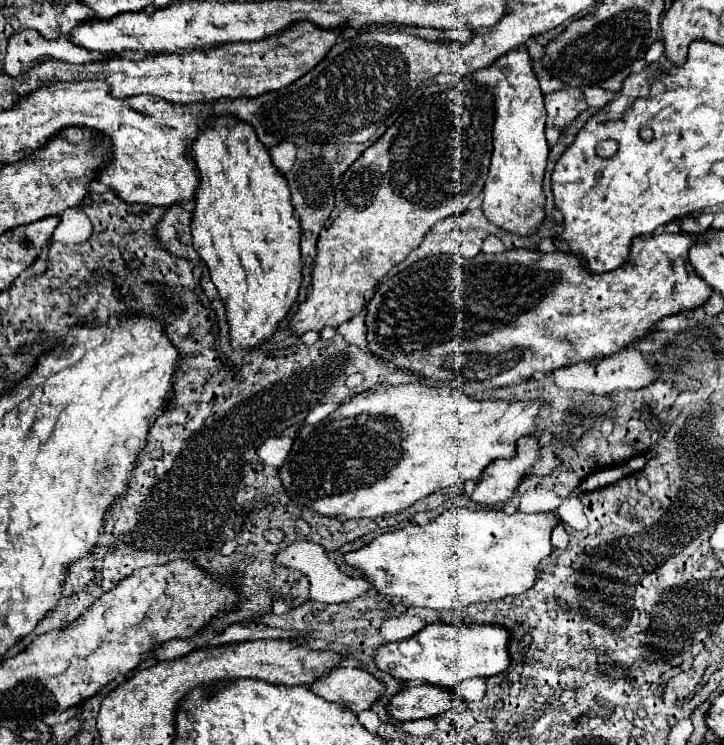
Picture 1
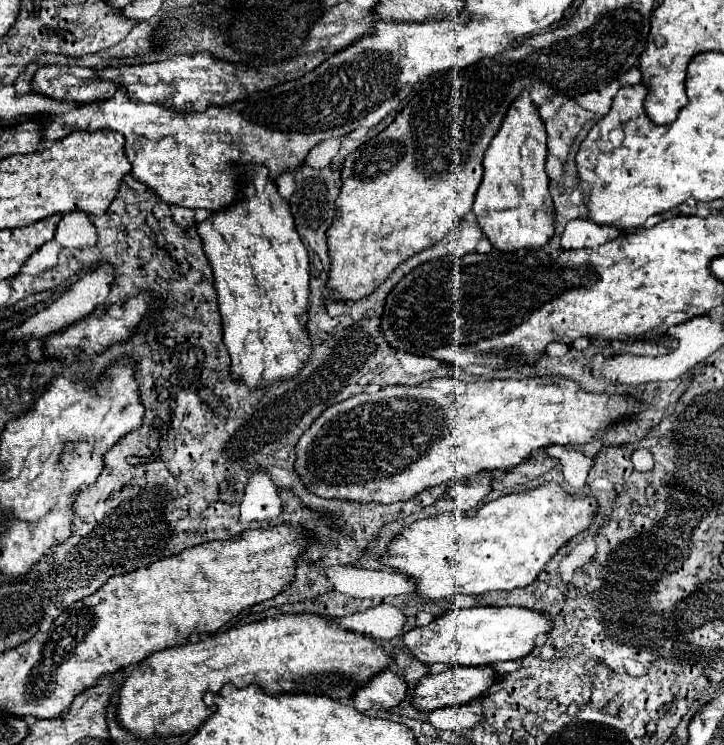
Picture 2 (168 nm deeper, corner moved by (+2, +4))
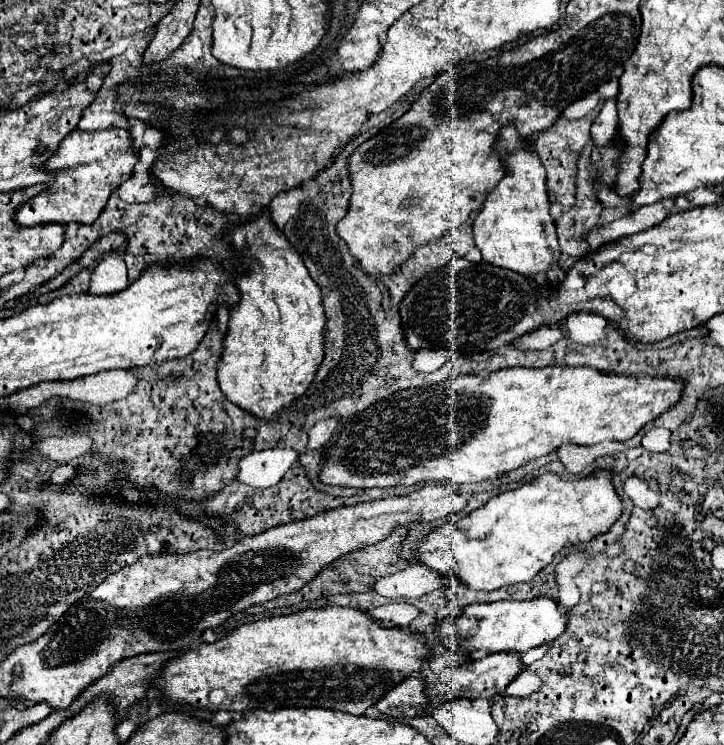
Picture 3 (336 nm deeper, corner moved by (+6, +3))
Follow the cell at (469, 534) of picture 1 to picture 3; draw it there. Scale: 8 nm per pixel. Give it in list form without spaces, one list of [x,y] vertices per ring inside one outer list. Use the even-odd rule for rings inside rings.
[[[601,471],[587,479],[565,481],[559,475],[545,473],[535,481],[521,485],[519,489],[499,493],[491,497],[483,507],[471,511],[467,517],[457,521],[447,521],[441,527],[433,529],[425,535],[413,549],[413,555],[425,567],[449,575],[459,581],[463,587],[473,591],[493,591],[505,585],[517,585],[531,581],[541,569],[545,569],[555,553],[565,549],[567,545],[577,545],[581,541],[589,541],[599,533],[605,533],[621,515],[621,501],[613,489],[611,475]]]

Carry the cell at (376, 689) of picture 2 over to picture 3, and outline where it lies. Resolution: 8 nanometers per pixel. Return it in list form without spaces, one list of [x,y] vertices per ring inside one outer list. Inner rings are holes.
[[[407,677],[397,687],[387,691],[377,703],[375,709],[391,717],[415,717],[423,715],[427,699],[423,695],[423,679]]]

